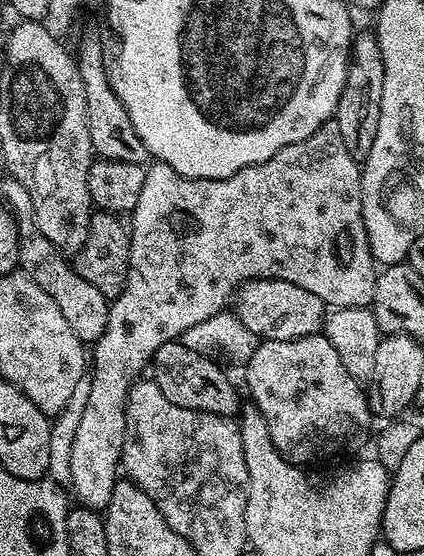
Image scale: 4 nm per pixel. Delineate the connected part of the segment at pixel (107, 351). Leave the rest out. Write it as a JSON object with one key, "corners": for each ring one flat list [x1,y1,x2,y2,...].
{"corners":[[331,121,320,125,312,137,308,137,299,143,284,145,280,153,276,153,268,161,257,163,251,167,240,169,232,173,230,177,223,179,189,179,180,173,176,173,167,163,151,162,146,167,144,177,144,189,140,189,140,201,136,201,136,209,129,216,128,230,130,232,130,268,128,269,128,281,126,288,110,303,108,313,108,325,104,333,92,347,92,376,90,380,90,392,88,393,88,405,84,405,84,413,80,417,80,425,76,429,76,437,72,441,72,477,69,486,74,487,74,495,79,504,89,507,91,511,101,512,112,497,112,489,120,482,120,464,122,450,124,449,124,437,126,436,126,402,128,393,134,386,138,375,142,370,151,366,156,349,165,343,173,343,181,340,186,331,198,322,207,321,208,317,220,314,227,310,226,302,235,298,236,292,242,284,249,279,279,279,280,281,292,281,292,285,300,285,300,289,308,289,308,293,316,293,322,302,331,308,340,307,370,307,376,293,376,281,379,268,374,262,374,255,370,252,370,245,366,241,364,229,364,217,362,216,362,168,359,160,348,153,344,145,344,137,340,137,340,129,337,123]]}

